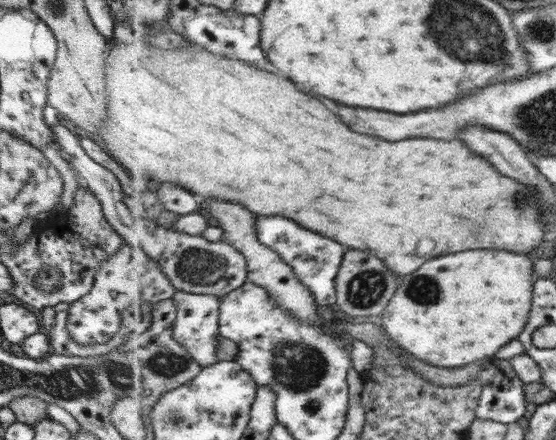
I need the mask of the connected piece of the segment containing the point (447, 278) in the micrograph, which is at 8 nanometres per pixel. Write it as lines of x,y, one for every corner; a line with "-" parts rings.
468,250
440,256
426,262
416,274
404,276
402,288
396,292
392,306
387,306
379,318
389,336
410,355
434,366
460,368
492,356
524,332
531,320
535,294
534,266
527,254
507,250

